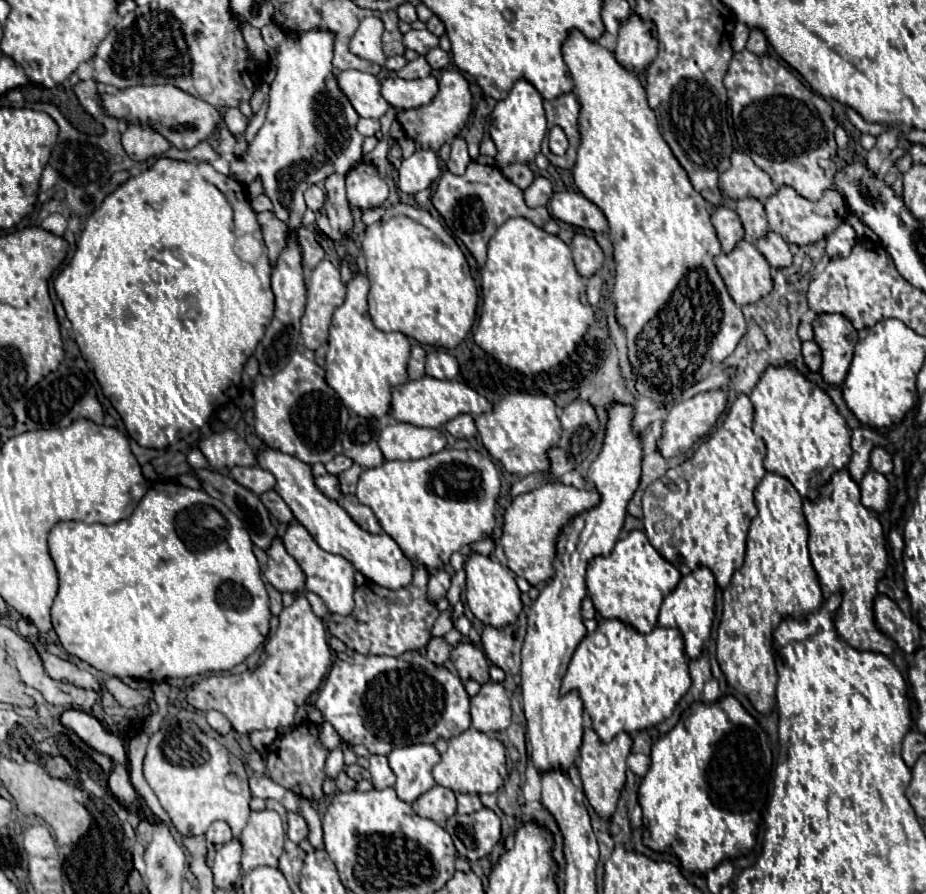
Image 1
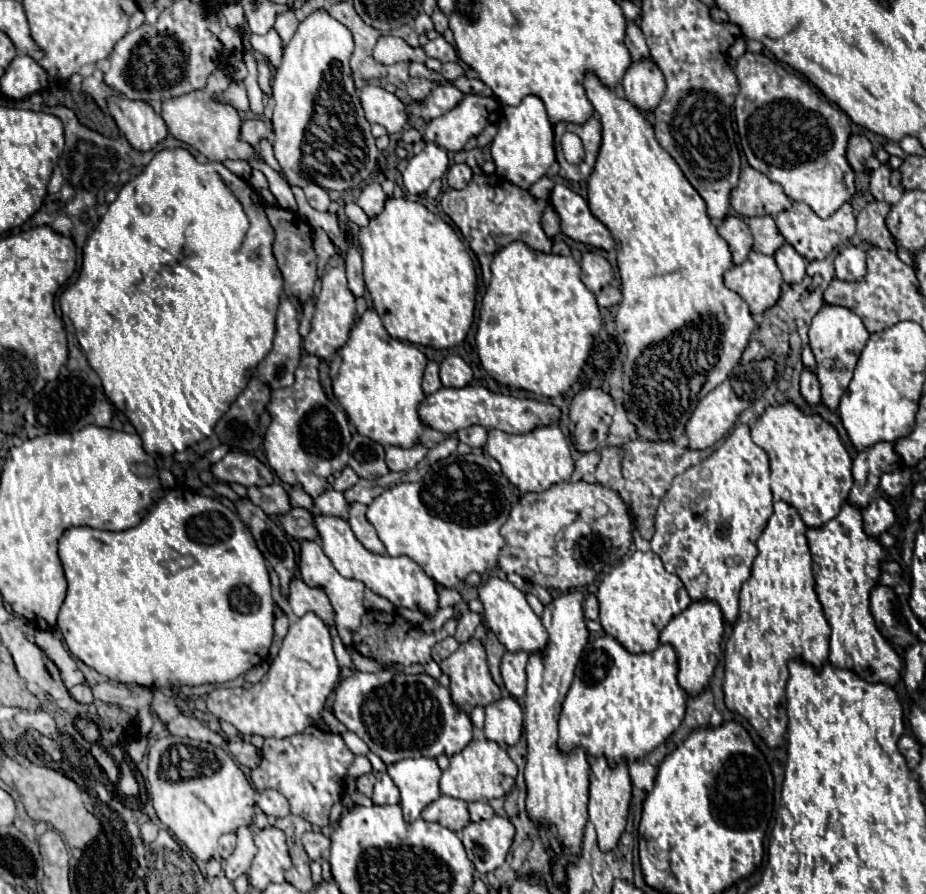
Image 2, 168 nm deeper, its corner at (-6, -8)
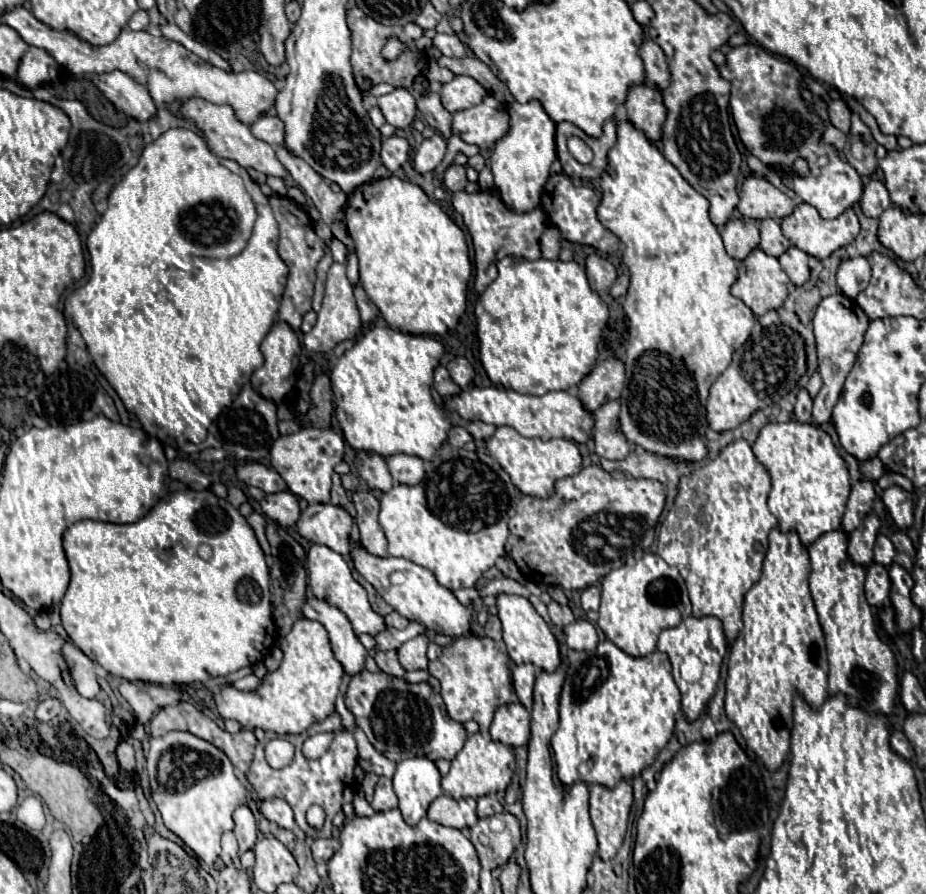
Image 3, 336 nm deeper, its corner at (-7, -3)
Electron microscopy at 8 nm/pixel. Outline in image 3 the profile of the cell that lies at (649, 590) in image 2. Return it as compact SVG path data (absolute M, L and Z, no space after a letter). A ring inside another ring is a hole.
M645 553L635 565L623 565L603 577L597 625L609 641L633 657L653 653L659 633L679 625L689 615L691 601L683 577L677 567L667 565L657 553Z

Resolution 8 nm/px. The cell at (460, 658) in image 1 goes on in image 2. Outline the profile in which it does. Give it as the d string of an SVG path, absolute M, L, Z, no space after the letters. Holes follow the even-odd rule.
M470 638L468 642L460 644L454 654L450 654L446 660L440 662L440 670L444 674L448 674L448 678L450 678L452 702L466 714L470 714L472 708L476 708L476 706L488 706L488 704L492 704L492 702L502 698L500 688L496 686L496 682L492 680L490 670L488 670L486 650L484 650L482 642L476 640L476 638Z

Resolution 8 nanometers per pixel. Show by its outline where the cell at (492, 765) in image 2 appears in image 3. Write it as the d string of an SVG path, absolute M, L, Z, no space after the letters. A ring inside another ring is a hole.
M473 733L467 737L465 747L451 761L451 771L441 779L441 787L453 799L461 799L461 797L475 799L487 793L505 791L505 787L511 783L513 771L515 771L515 755L507 745L493 741L481 733Z

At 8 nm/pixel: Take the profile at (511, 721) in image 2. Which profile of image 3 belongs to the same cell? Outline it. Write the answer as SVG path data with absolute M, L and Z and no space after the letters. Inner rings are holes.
M509 703L495 711L491 721L491 737L509 747L521 747L529 741L531 715L521 703Z

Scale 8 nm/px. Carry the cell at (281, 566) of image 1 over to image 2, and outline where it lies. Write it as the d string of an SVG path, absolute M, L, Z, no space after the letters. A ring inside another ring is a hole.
M294 578L290 584L290 600L288 602L296 616L314 612L328 628L334 626L334 608L330 604L328 596L320 588L310 588L300 578Z

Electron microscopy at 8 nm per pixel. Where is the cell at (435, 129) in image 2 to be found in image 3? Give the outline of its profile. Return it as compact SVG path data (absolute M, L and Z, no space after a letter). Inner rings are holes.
M485 95L479 105L453 113L451 127L455 135L459 135L465 143L473 143L481 149L487 149L507 133L507 107L499 103L493 95Z

